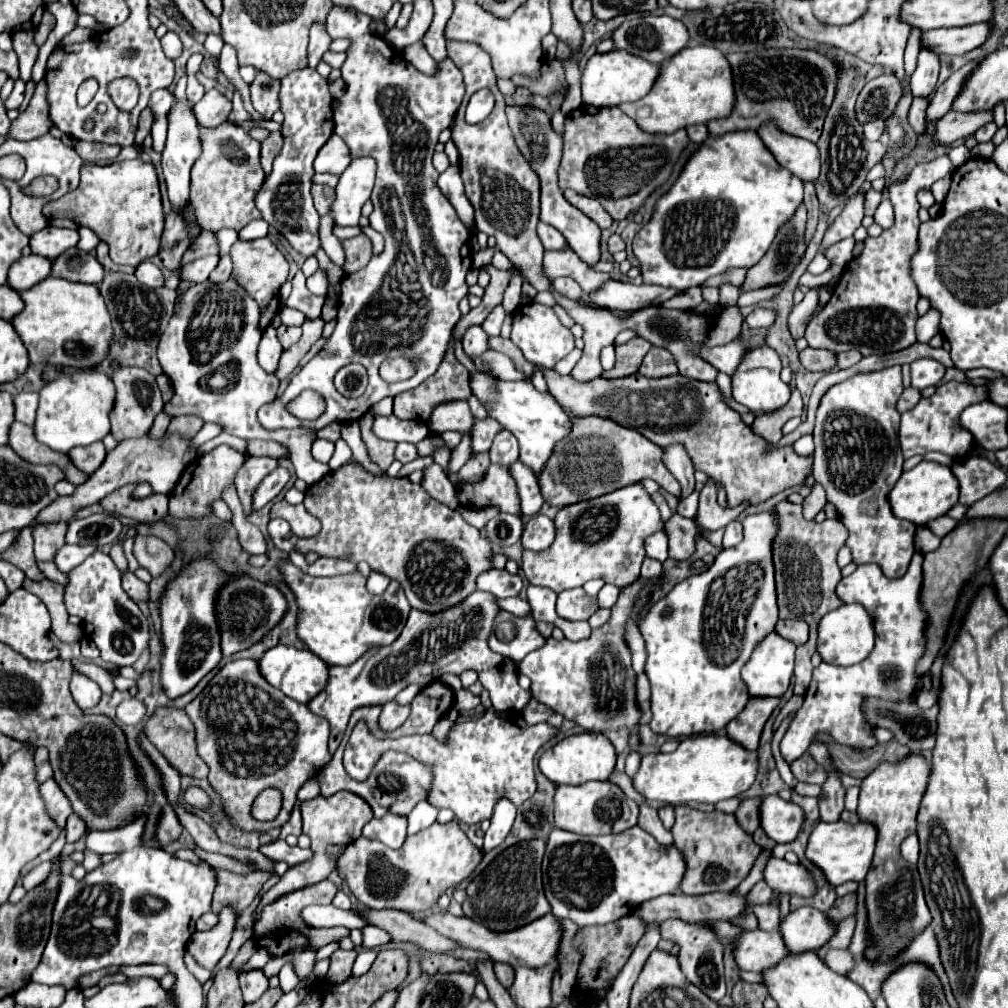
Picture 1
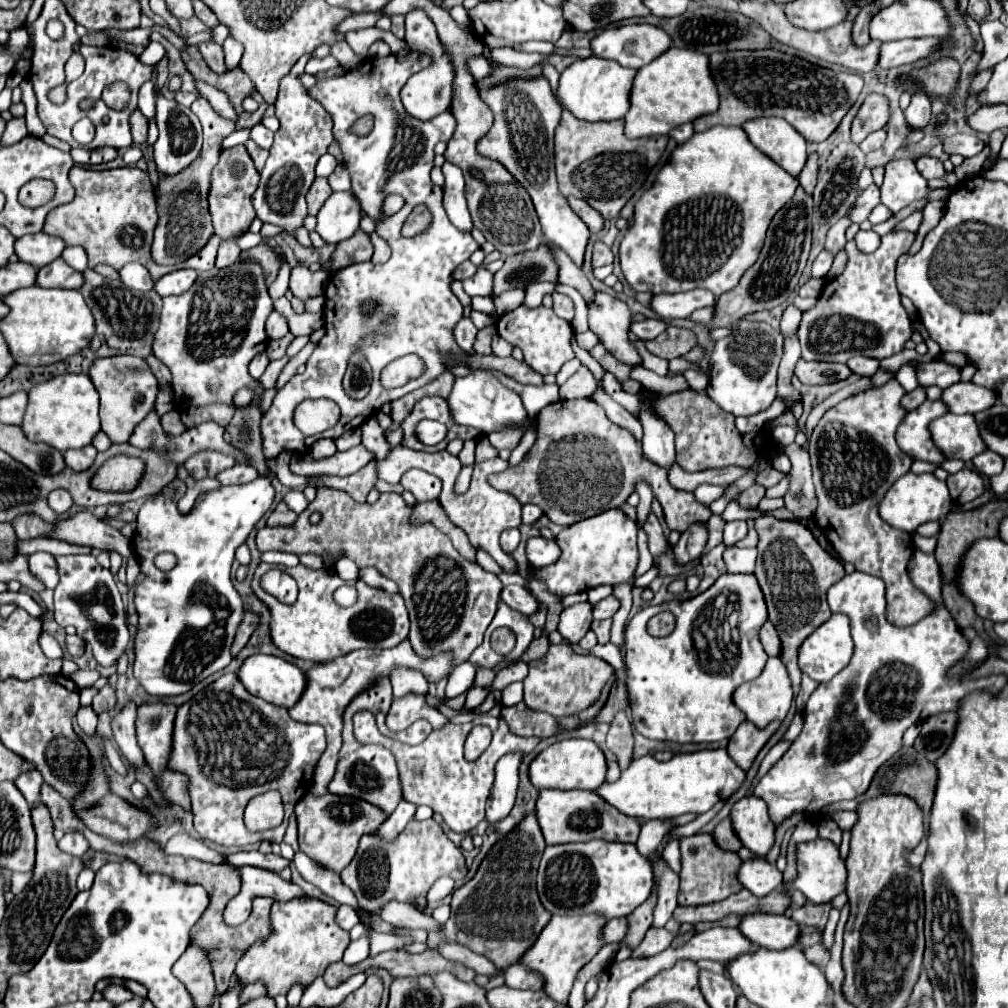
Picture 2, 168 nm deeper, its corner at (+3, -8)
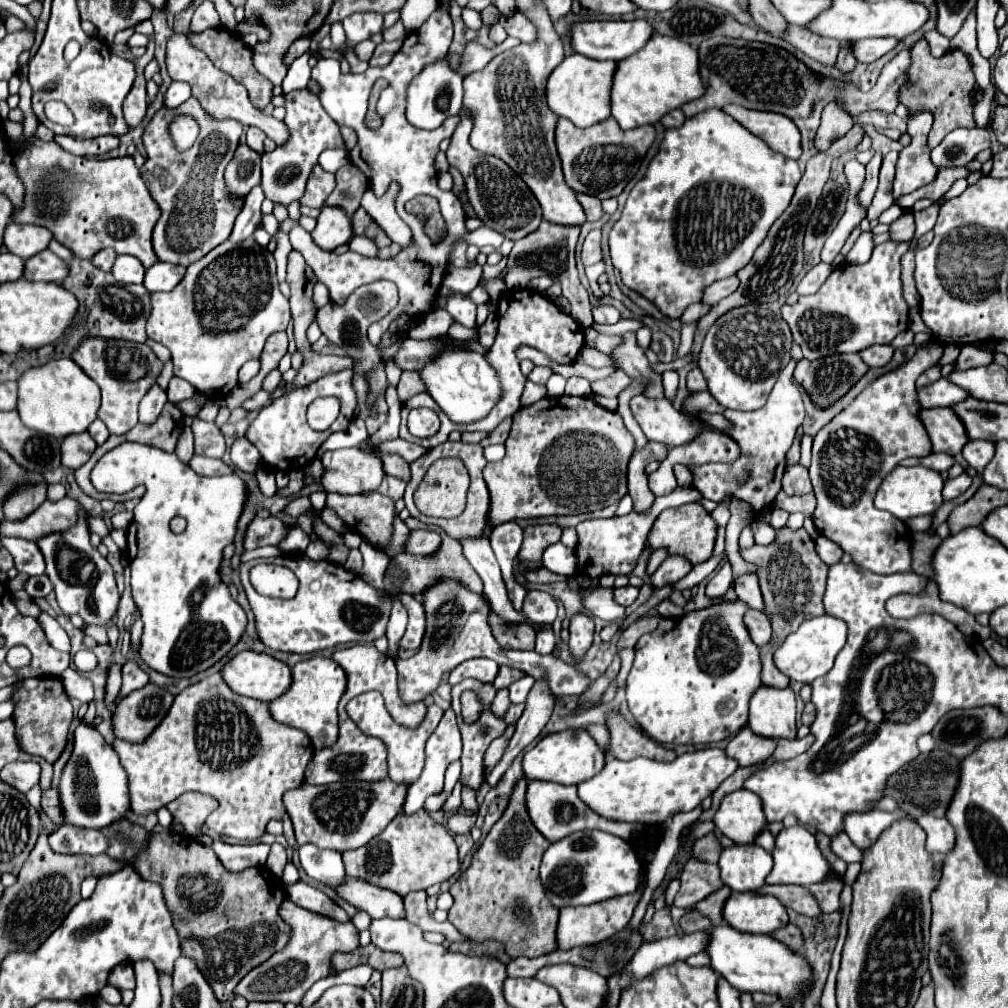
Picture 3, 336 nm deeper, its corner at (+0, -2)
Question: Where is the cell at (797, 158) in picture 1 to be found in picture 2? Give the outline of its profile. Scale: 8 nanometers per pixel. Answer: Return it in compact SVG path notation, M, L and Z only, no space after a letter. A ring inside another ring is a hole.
M765 117L743 125L751 143L771 157L789 175L799 177L807 163L805 139L781 117Z

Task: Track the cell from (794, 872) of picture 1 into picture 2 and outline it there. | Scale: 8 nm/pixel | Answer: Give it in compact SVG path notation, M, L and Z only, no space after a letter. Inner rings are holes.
M761 857L753 861L743 861L737 877L743 887L747 887L755 897L765 897L771 891L779 889L783 883L783 873Z

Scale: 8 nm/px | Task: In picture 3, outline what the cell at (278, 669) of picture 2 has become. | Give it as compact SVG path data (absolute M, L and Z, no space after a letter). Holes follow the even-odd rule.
M242 651L222 667L222 679L244 697L272 701L290 683L290 667L266 653Z

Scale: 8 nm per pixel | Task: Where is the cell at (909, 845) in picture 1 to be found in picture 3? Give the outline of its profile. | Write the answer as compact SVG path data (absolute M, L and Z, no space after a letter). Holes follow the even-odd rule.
M922 815L918 819L920 827L926 831L926 847L930 853L942 853L948 855L956 845L956 833L954 827L948 823L948 819L938 819L932 815Z

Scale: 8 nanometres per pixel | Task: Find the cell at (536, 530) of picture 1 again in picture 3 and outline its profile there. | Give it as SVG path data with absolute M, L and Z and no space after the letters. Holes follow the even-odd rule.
M562 543L550 545L544 551L542 561L544 561L544 567L550 569L552 573L558 573L558 575L574 575L576 573L576 563L578 563L576 551L564 547Z

